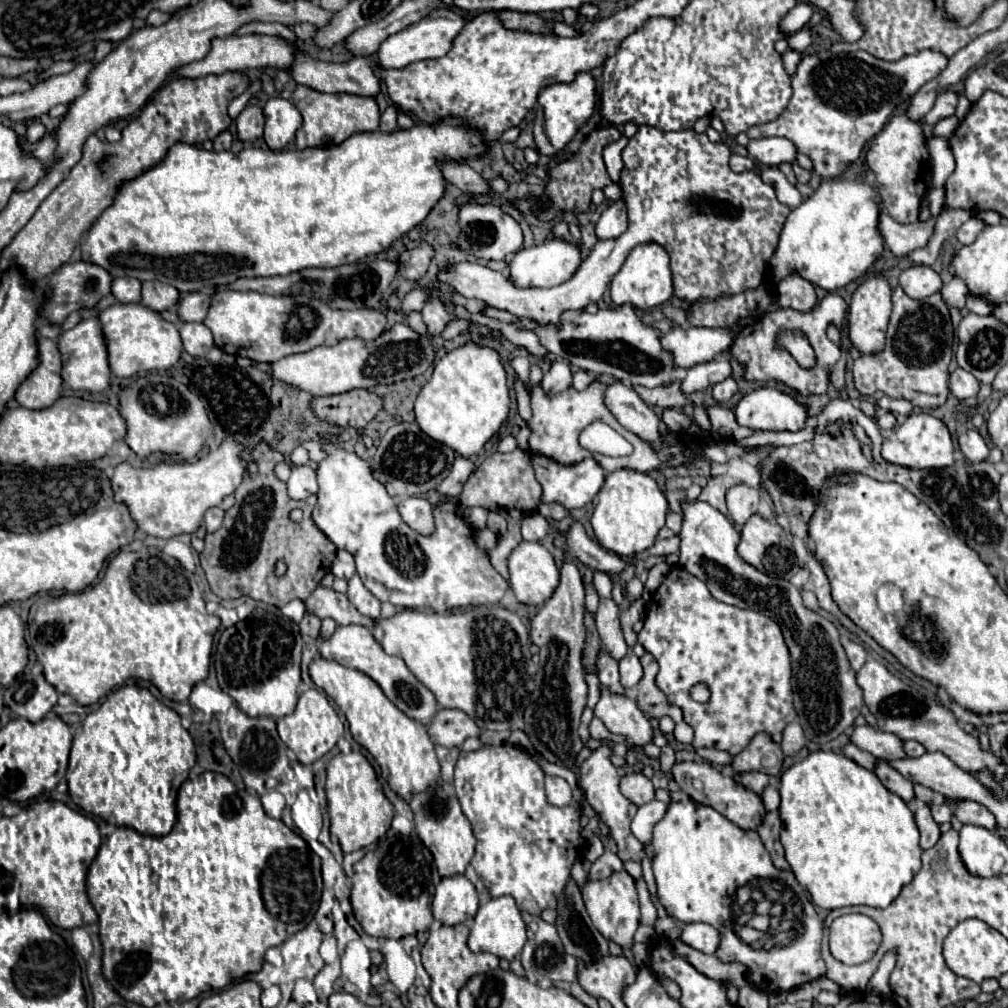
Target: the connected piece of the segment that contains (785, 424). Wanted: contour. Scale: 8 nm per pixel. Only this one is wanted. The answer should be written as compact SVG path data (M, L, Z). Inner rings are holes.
M762 386L746 394L738 402L734 414L742 426L776 432L798 432L808 420L808 408L804 404L770 386Z

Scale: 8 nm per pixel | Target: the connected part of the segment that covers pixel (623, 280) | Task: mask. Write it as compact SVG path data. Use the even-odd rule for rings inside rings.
M642 244L634 248L610 284L610 300L616 306L632 304L638 310L652 310L670 298L672 298L672 272L666 250L658 244Z

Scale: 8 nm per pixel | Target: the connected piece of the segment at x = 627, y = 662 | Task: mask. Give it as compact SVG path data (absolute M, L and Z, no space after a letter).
M628 650L628 654L620 660L620 682L624 688L634 688L640 678L642 678L640 660L632 650Z

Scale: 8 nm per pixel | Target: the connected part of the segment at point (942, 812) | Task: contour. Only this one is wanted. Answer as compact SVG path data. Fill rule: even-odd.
M940 804L940 806L930 806L932 810L932 816L938 824L944 824L944 822L950 822L952 820L952 812L950 812L950 806L948 804Z

